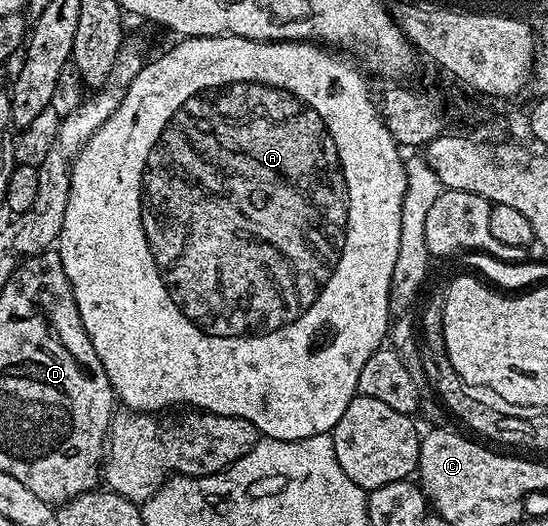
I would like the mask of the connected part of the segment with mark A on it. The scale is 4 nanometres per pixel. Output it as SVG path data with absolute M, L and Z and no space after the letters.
M237 35L184 37L179 42L177 47L170 48L153 63L152 60L145 62L138 77L134 77L134 81L130 81L130 85L125 87L118 109L114 109L112 116L92 134L90 141L86 141L86 145L77 151L75 159L72 160L70 201L66 205L66 217L62 221L58 250L62 269L66 269L66 277L72 286L78 313L82 317L82 325L94 345L94 353L98 353L98 361L102 361L102 369L106 369L106 377L115 398L119 402L121 399L124 402L121 404L129 411L164 413L169 409L199 409L215 415L242 417L254 424L261 436L282 441L329 434L334 425L338 425L342 413L346 413L346 405L350 405L350 401L358 394L356 386L358 373L362 373L362 365L366 365L374 352L385 346L386 336L390 331L388 298L394 277L394 261L398 261L398 243L402 241L402 199L406 197L405 156L402 148L384 124L377 100L374 95L372 99L372 91L368 88L367 77L348 60L351 58L343 54L333 53L329 48L315 42L269 43L262 39L243 39Z

